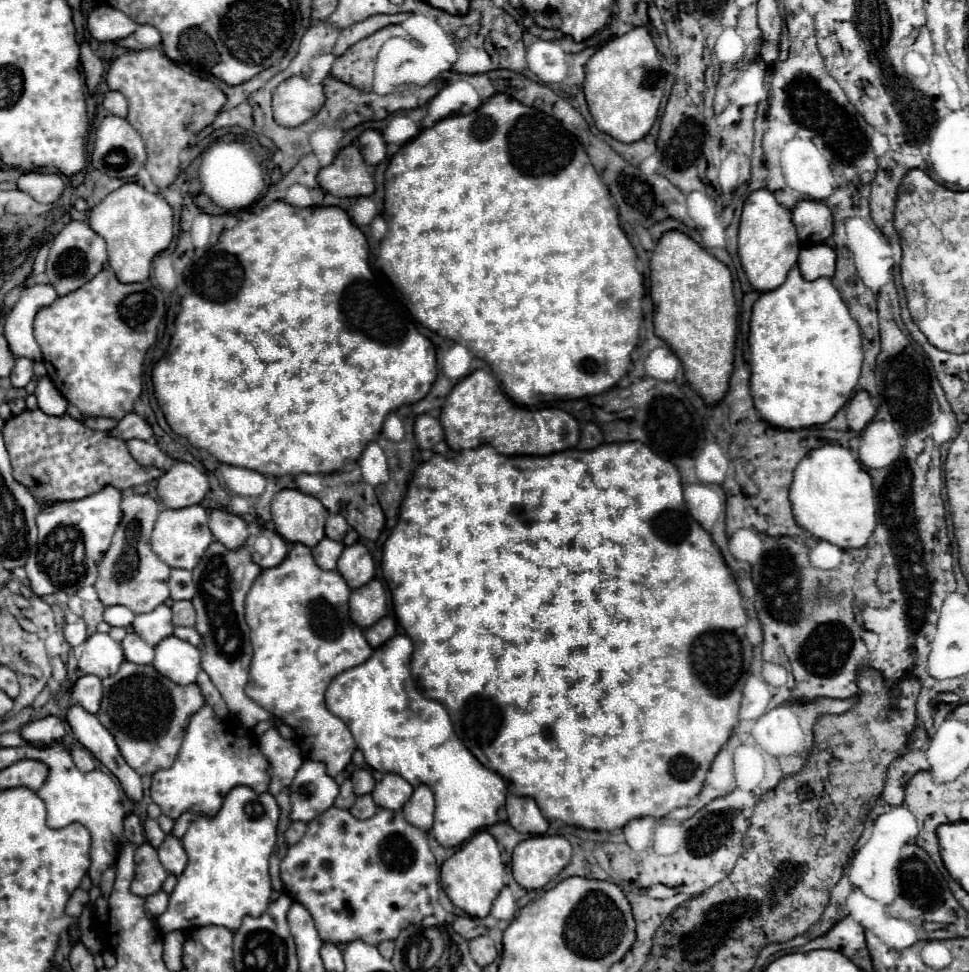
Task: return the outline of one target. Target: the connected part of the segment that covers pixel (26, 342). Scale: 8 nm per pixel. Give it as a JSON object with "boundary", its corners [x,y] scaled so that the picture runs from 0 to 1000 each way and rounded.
{"boundary":[[[35,292],[23,298],[21,309],[10,319],[4,331],[4,346],[8,350],[8,358],[17,368],[43,370],[41,356],[35,348],[35,327],[37,321],[45,315],[52,315],[60,302],[52,292]]]}

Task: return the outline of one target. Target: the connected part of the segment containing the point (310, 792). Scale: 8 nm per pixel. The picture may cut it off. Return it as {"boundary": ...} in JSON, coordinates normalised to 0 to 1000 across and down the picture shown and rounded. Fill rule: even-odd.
{"boundary":[[[314,782],[308,790],[301,809],[299,844],[320,846],[334,833],[338,833],[349,819],[349,807],[336,794],[336,786],[326,782]]]}

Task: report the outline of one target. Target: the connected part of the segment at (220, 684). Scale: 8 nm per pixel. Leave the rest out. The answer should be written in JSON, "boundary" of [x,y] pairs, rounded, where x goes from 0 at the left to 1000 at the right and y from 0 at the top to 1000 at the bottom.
{"boundary":[[[219,558],[217,564],[213,564],[208,576],[198,586],[200,601],[202,601],[202,613],[198,615],[198,621],[202,626],[204,638],[202,648],[208,654],[208,689],[217,695],[219,704],[229,714],[237,735],[248,741],[250,747],[256,751],[262,751],[264,743],[268,741],[285,741],[285,737],[270,726],[266,726],[260,718],[254,716],[252,708],[256,704],[256,689],[260,679],[260,663],[258,663],[258,646],[252,640],[252,615],[258,607],[260,599],[268,593],[270,584],[260,578],[258,566],[254,562],[248,562],[244,566],[235,566],[227,558]]]}

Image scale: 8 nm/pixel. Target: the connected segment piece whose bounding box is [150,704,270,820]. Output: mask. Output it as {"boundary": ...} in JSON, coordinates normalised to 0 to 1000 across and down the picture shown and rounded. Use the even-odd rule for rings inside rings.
{"boundary":[[[211,724],[198,739],[188,763],[188,770],[175,790],[161,792],[157,796],[157,809],[155,809],[155,821],[161,825],[169,837],[173,837],[178,844],[188,840],[190,835],[206,837],[206,840],[221,840],[231,819],[241,809],[256,809],[262,815],[270,817],[277,815],[279,807],[279,784],[268,774],[264,759],[239,759],[235,751],[237,741],[225,741],[221,735],[221,728],[217,724]],[[248,763],[252,765],[248,770]]]}

